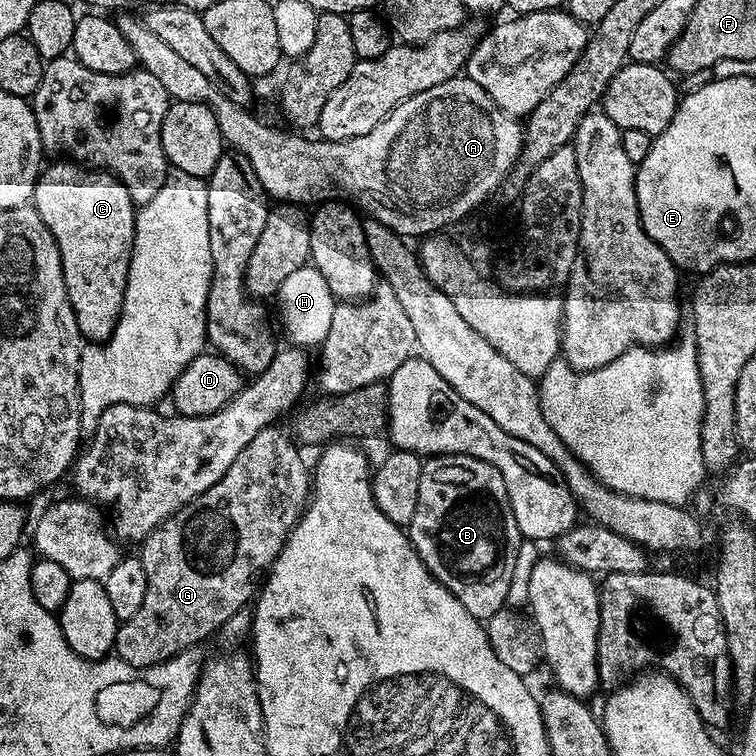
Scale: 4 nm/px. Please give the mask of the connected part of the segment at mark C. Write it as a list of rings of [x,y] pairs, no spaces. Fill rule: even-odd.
[[[72,162],[60,163],[64,164],[54,165],[49,172],[47,169],[42,178],[36,181],[31,203],[42,222],[46,222],[50,234],[54,234],[54,242],[58,242],[58,254],[62,258],[62,278],[66,282],[66,290],[81,337],[88,342],[107,342],[114,334],[122,314],[124,291],[136,237],[138,208],[133,204],[121,180],[96,170],[81,170]]]

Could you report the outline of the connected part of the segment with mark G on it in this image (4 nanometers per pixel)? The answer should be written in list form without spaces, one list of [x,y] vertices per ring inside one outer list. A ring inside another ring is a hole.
[[[270,426],[266,430],[262,430],[262,434],[257,434],[254,437],[254,442],[250,442],[250,446],[246,446],[246,450],[242,450],[242,454],[238,454],[238,458],[234,458],[230,470],[226,470],[226,474],[221,480],[214,482],[214,486],[210,486],[210,490],[198,494],[198,498],[194,498],[186,506],[182,506],[170,518],[166,518],[142,541],[139,545],[138,555],[142,567],[146,569],[146,599],[143,600],[142,607],[138,609],[138,614],[134,614],[134,618],[123,621],[117,627],[115,655],[119,656],[121,660],[130,662],[130,666],[138,666],[139,668],[165,664],[171,656],[177,656],[178,653],[185,652],[187,648],[203,645],[203,640],[211,632],[219,633],[226,621],[234,614],[238,614],[238,610],[245,607],[257,595],[268,569],[278,558],[282,546],[287,542],[288,535],[292,532],[292,527],[300,520],[300,514],[310,499],[310,468],[309,465],[308,468],[304,465],[299,451],[301,452],[301,449],[294,443],[291,435],[285,429],[283,432],[280,426]]]

